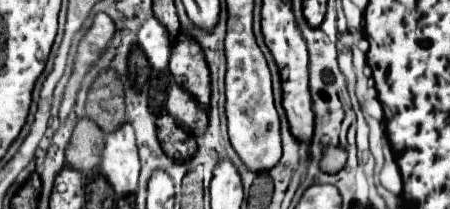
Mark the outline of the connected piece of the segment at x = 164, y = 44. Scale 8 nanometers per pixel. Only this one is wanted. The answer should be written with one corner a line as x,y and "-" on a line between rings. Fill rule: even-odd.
149,18
139,30
139,46
143,48
155,72
167,70
171,56
171,40
167,38
167,30
163,30
163,26
155,18

